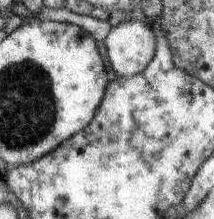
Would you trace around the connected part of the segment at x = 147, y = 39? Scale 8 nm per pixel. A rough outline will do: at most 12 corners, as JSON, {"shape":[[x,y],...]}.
{"shape":[[143,21],[112,27],[104,39],[119,77],[143,73],[157,52]]}

